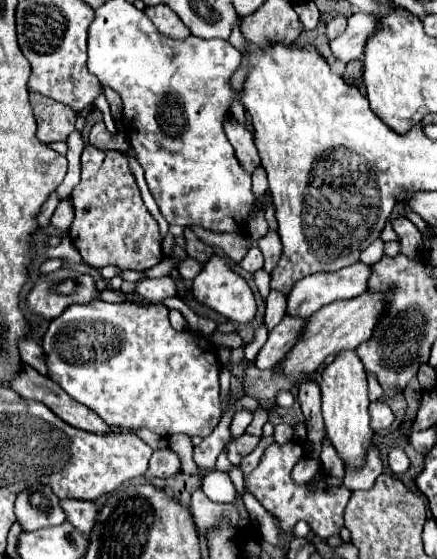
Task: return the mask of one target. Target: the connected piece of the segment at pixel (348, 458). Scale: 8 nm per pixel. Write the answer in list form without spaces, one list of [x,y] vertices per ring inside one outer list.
[[[341,351],[335,361],[321,373],[323,395],[323,419],[325,433],[345,465],[363,465],[365,451],[371,447],[373,431],[369,427],[369,397],[367,397],[367,373],[355,351]]]

